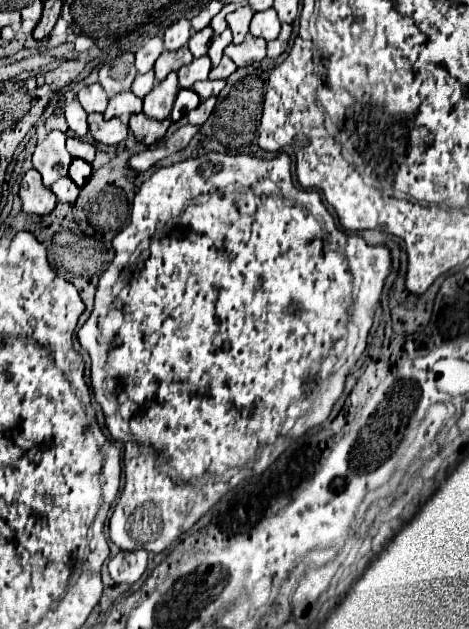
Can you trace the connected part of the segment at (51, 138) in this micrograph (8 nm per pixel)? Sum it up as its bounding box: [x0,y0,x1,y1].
[33,130,71,186]

